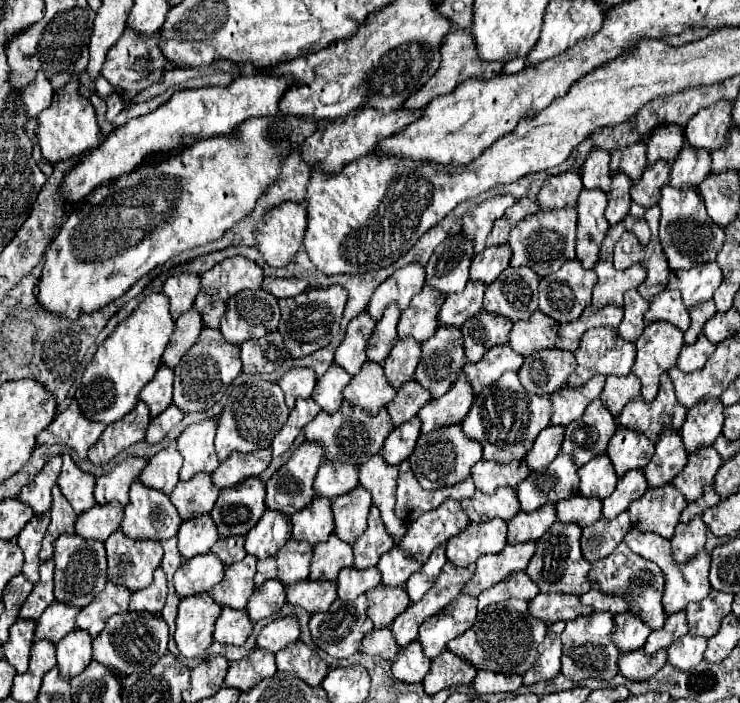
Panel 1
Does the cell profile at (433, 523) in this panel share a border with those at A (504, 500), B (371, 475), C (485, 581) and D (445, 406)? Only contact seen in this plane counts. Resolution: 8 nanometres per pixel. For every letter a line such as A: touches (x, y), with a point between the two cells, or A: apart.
A: touches (464, 512)
B: touches (403, 535)
C: apart
D: apart

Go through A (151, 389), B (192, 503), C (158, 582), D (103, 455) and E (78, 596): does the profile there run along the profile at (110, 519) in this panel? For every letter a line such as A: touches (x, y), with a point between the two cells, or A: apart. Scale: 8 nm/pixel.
A: apart
B: apart
C: apart
D: apart
E: touches (88, 538)

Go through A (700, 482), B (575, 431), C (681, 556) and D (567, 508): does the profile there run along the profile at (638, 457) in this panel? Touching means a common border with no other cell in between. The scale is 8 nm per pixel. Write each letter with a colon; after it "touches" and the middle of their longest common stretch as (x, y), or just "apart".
A: apart
B: touches (610, 439)
C: apart
D: apart

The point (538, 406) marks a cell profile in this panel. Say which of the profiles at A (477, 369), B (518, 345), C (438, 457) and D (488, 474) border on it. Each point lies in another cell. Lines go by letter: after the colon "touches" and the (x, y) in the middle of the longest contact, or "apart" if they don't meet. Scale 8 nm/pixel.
A: touches (496, 380)
B: apart
C: touches (472, 439)
D: touches (502, 463)

